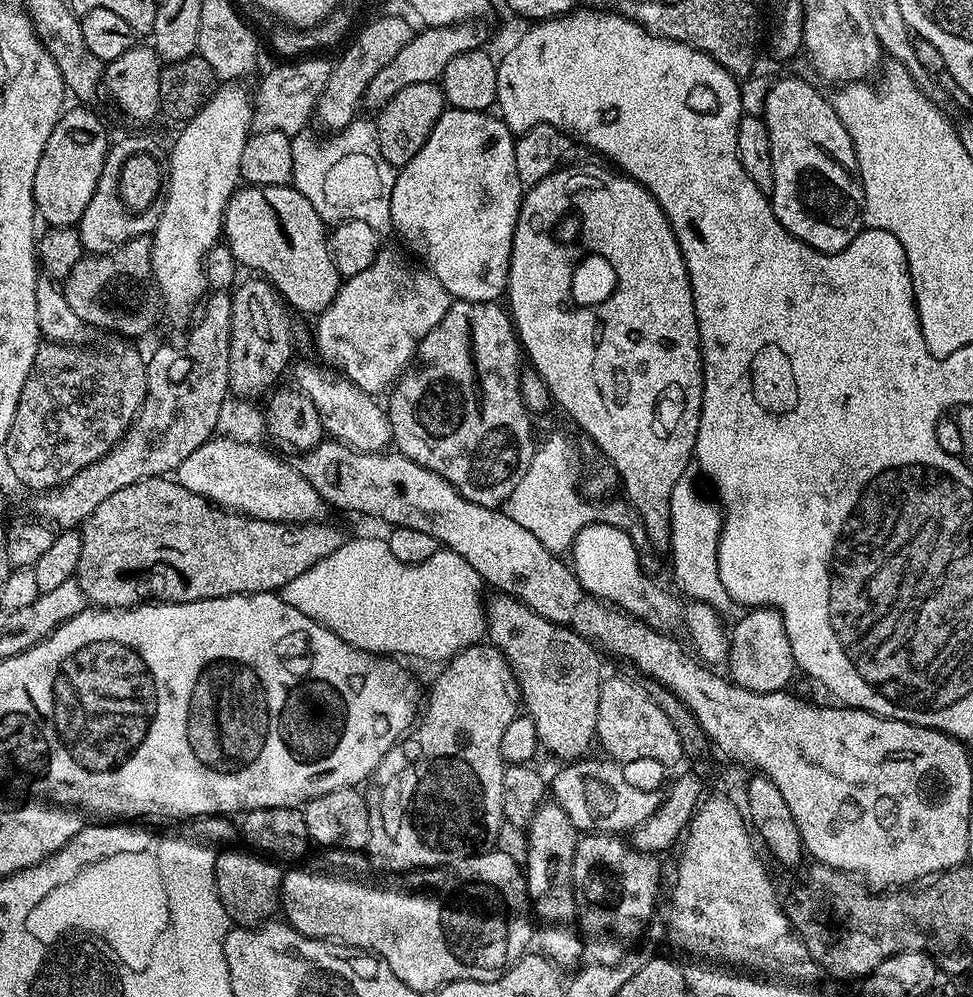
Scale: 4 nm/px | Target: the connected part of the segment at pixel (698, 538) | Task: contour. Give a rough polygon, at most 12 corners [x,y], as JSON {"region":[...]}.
{"region":[[684,475],[670,498],[672,580],[721,620],[744,617],[722,586],[722,509]]}

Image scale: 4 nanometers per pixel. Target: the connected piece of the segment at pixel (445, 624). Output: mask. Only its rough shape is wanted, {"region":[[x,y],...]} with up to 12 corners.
{"region":[[345,539],[284,601],[363,652],[447,662],[485,639],[466,558]]}

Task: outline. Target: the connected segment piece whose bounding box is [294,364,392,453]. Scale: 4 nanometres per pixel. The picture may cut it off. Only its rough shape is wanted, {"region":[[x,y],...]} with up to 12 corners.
{"region":[[296,368],[325,433],[357,452],[392,444],[388,413],[348,380]]}

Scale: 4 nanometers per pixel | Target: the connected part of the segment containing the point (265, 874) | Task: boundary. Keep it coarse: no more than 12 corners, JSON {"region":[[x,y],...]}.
{"region":[[251,850],[221,851],[214,882],[229,921],[277,915],[282,868]]}

